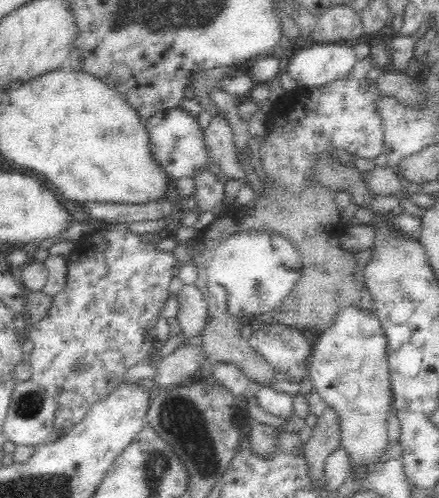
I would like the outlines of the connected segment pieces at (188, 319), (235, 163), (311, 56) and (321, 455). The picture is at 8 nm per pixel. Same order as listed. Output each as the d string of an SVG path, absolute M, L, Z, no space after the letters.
M186 281L181 285L178 295L177 321L181 325L184 338L189 339L200 334L207 321L208 306L202 292L194 282Z
M212 118L203 133L209 162L216 164L229 179L244 178L243 165L238 159L238 149L234 145L234 134L226 118Z
M316 43L291 54L287 73L298 86L320 87L346 78L357 62L353 47L340 43Z
M328 405L326 410L317 417L317 424L311 430L310 438L303 445L303 454L311 470L312 482L324 482L323 470L326 457L342 444L340 411Z

